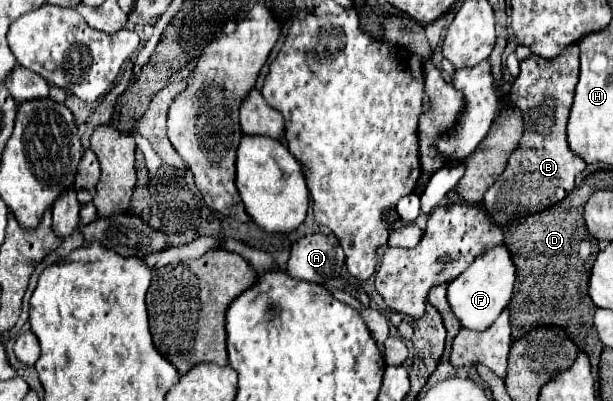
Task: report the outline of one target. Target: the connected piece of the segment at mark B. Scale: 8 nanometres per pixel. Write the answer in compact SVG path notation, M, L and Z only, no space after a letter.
M577 44L563 50L553 60L531 56L529 60L521 62L521 74L511 84L507 98L513 108L521 110L525 130L517 148L507 160L507 168L483 198L485 212L499 226L507 224L513 218L537 214L557 204L575 188L577 174L585 170L585 162L581 162L581 158L577 158L569 150L565 134L577 82L579 82Z

